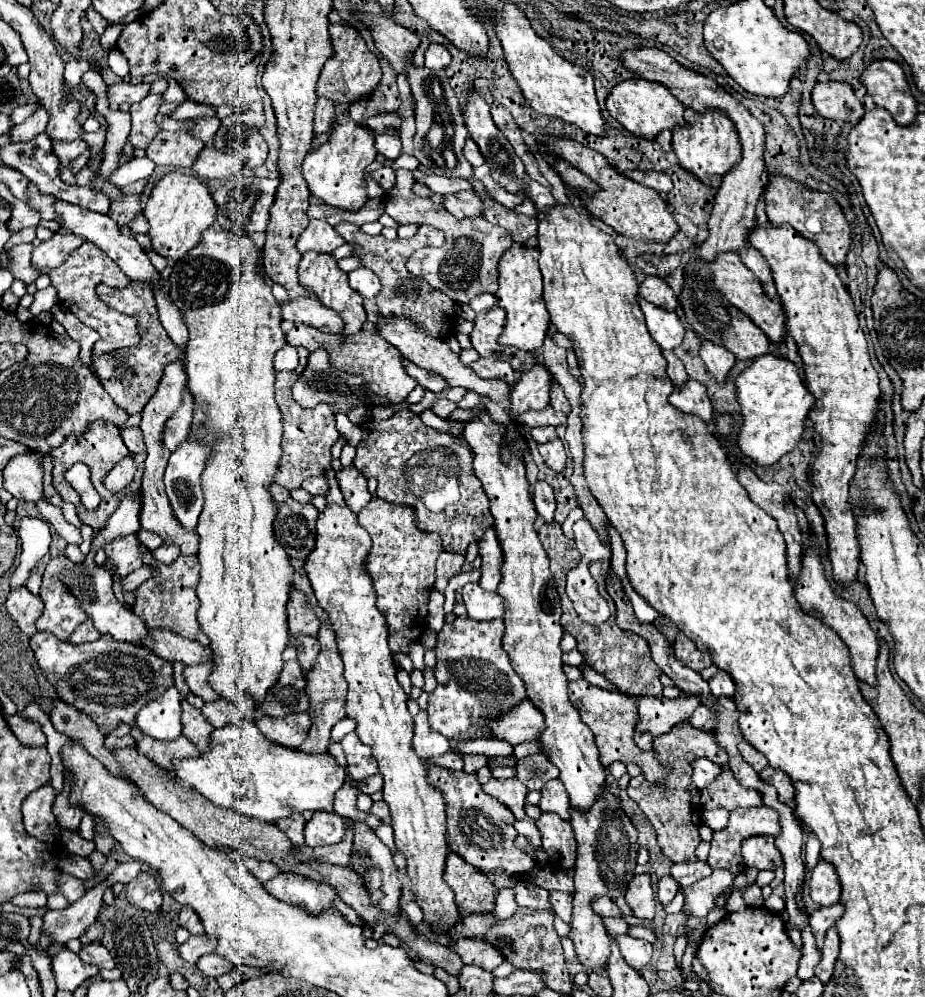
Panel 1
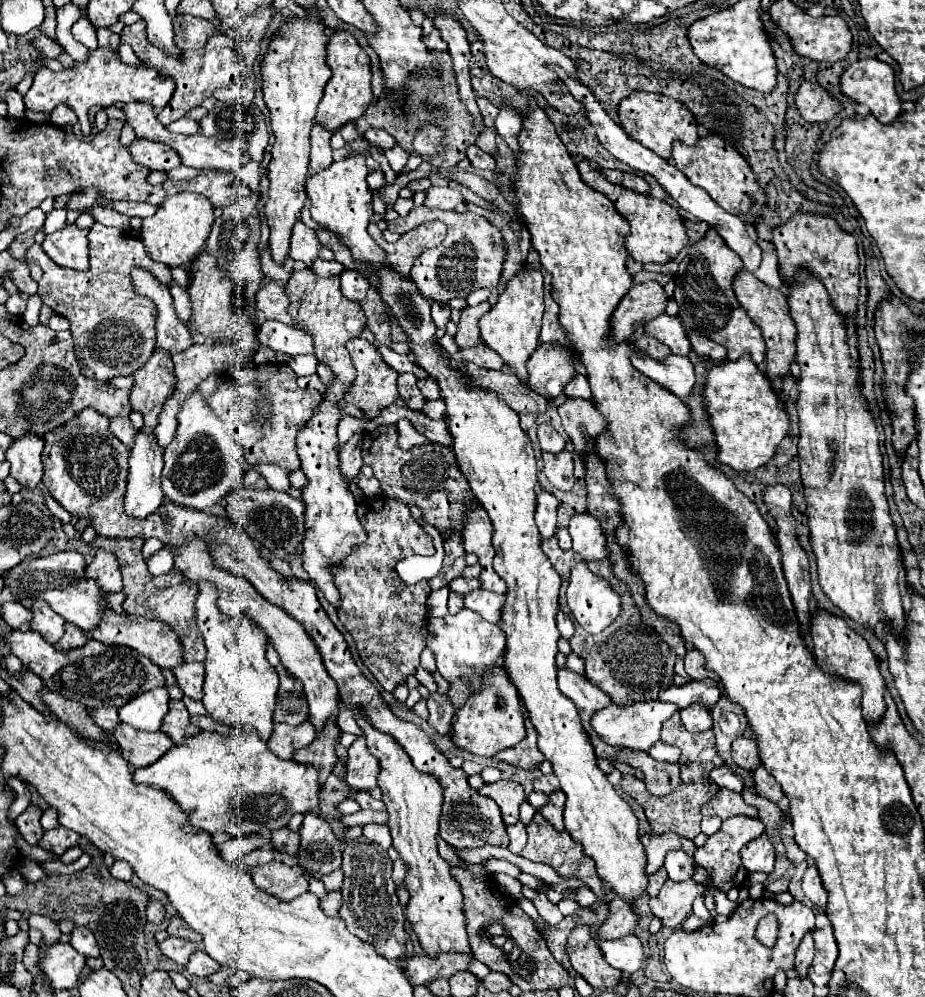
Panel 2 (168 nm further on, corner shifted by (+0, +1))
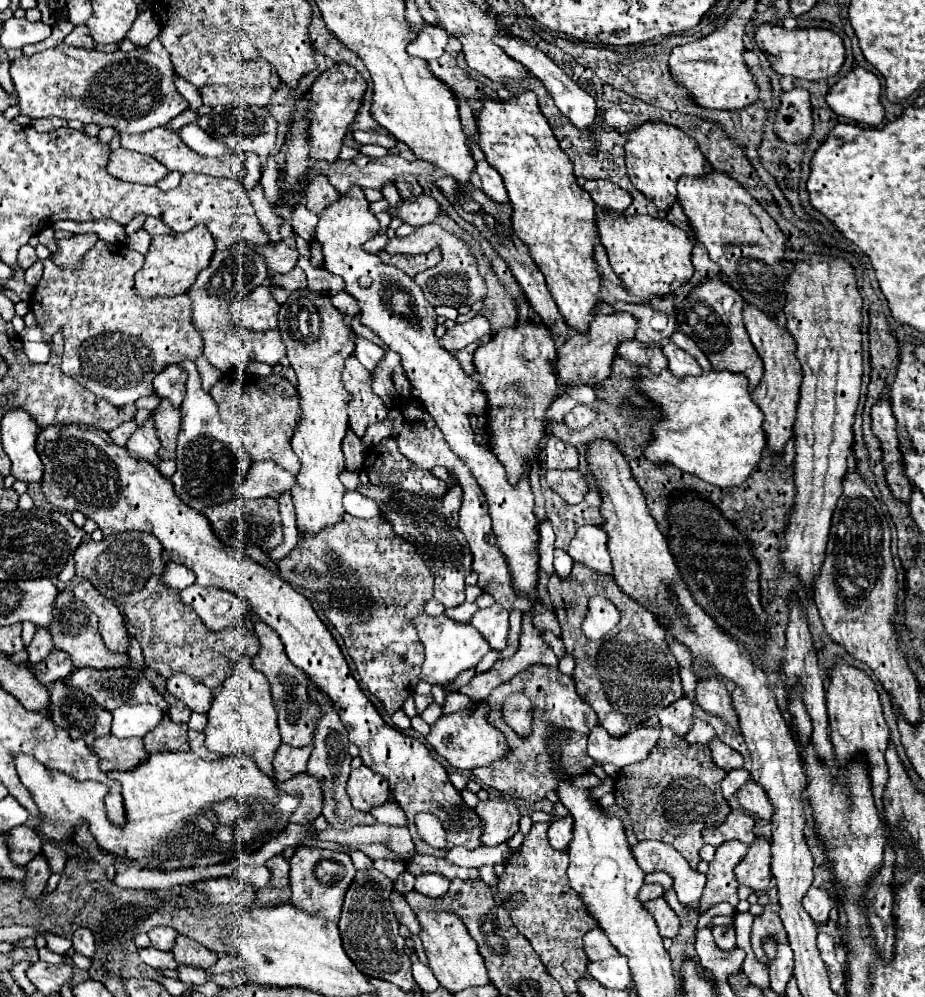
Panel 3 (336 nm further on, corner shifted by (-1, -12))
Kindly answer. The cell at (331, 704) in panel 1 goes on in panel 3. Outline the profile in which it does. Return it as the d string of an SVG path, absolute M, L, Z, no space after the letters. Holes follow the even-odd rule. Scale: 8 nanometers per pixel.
M300 774L294 776L286 782L276 782L276 788L290 792L292 796L300 796L300 808L296 808L296 812L292 812L292 824L312 824L316 820L316 816L320 816L322 812L322 786L316 778L308 776L308 774Z

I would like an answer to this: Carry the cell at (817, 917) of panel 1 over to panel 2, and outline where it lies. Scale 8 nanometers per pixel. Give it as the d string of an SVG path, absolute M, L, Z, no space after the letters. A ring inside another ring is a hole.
M811 929L811 931L809 931L805 937L803 937L803 941L801 941L799 949L797 949L797 957L795 957L795 969L799 971L799 977L807 977L807 969L809 969L809 965L811 965L811 961L813 961L813 955L815 955L813 933L815 933L815 929Z

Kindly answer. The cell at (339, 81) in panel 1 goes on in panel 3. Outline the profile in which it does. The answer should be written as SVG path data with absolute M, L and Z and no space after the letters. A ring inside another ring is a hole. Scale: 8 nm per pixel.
M336 64L334 68L322 72L318 80L312 84L308 98L312 100L312 108L308 112L308 142L310 142L310 158L312 160L324 160L324 162L336 162L342 138L346 136L348 126L356 118L356 112L360 108L360 100L364 96L366 82L364 78L350 68L348 64Z

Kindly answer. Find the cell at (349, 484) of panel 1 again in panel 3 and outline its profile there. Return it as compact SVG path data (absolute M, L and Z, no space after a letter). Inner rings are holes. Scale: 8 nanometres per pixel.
M348 430L344 440L342 440L342 452L344 452L344 458L346 458L346 468L358 470L358 468L362 468L362 462L364 462L364 456L366 456L368 450L362 444L362 440L352 430Z

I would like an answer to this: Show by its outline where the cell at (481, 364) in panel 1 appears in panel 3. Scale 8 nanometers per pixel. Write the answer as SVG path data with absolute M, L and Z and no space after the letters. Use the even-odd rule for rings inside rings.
M468 344L466 348L462 348L460 352L456 352L456 358L458 358L458 362L460 362L460 366L464 368L464 372L468 374L468 376L474 376L474 364L472 364L472 354L474 354L474 350L478 348L478 344Z

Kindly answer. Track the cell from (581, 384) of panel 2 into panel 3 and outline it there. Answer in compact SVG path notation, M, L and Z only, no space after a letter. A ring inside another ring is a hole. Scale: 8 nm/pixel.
M576 404L576 406L564 416L564 422L566 422L566 426L568 426L570 430L578 432L578 430L586 428L594 418L596 418L596 412L594 412L592 408L582 406L582 404Z

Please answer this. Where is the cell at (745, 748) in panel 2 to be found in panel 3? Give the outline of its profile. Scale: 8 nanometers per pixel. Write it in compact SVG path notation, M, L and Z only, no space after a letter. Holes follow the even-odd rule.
M712 738L712 740L708 742L708 748L710 748L712 762L714 762L716 766L724 768L726 772L732 770L732 768L742 768L742 766L744 766L744 758L742 758L736 750L732 750L732 748L728 748L724 742L720 742L718 738Z

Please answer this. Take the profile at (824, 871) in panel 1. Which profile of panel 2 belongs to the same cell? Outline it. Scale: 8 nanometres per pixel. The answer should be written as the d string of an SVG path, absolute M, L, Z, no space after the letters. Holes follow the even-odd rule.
M811 865L807 871L805 871L805 875L803 875L803 891L805 891L805 895L817 905L817 907L825 907L827 905L827 891L825 891L825 887L823 887L823 881L819 879L819 871L817 871L817 867L815 865Z

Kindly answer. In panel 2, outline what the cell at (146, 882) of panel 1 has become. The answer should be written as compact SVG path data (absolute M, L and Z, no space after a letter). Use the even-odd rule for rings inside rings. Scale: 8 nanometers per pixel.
M151 897L149 903L147 903L147 919L149 919L151 923L161 923L163 917L165 917L163 903L161 903L159 899L153 899L153 897Z

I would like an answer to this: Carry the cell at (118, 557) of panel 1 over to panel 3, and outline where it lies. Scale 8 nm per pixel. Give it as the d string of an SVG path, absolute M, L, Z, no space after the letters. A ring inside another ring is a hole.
M82 580L74 586L76 598L84 598L86 606L98 616L98 628L104 644L110 652L128 652L130 634L124 626L124 618L116 604L104 598L88 580Z

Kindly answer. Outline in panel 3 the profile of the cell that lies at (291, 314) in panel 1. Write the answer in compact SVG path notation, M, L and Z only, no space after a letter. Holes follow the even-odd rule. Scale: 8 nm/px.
M266 286L254 288L250 294L230 304L232 322L244 330L272 330L276 328L278 302L272 300L272 294Z

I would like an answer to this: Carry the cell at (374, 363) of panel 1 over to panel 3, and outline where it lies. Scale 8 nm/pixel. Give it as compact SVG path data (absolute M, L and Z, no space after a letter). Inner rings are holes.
M348 356L346 360L346 368L342 372L342 384L352 396L346 408L350 428L356 432L356 436L364 436L368 424L382 422L388 416L388 408L372 392L370 372L352 356Z

